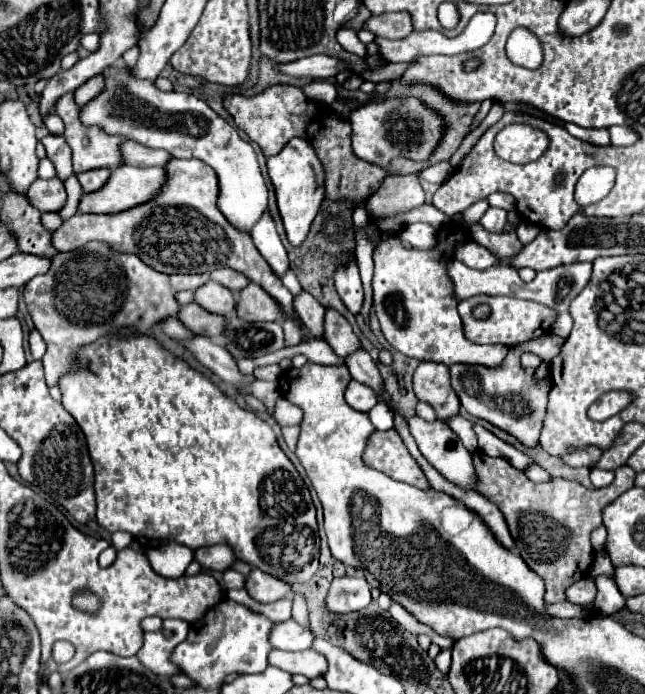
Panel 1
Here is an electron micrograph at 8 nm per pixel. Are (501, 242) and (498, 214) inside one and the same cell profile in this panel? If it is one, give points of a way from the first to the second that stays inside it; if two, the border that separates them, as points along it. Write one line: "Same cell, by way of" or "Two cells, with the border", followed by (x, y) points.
Two cells, with the border (478, 222), (481, 225), (481, 228), (484, 228), (486, 231), (489, 231), (490, 233), (503, 232)

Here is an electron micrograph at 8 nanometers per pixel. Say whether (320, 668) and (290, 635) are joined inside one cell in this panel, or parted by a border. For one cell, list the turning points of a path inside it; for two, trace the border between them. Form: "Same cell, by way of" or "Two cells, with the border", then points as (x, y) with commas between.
Two cells, with the border (273, 649), (294, 652), (310, 650), (313, 648)

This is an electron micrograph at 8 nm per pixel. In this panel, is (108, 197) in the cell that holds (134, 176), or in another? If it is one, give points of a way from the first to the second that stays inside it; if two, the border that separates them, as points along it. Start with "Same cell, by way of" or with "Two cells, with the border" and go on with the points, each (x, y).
Same cell, by way of (126, 191)

